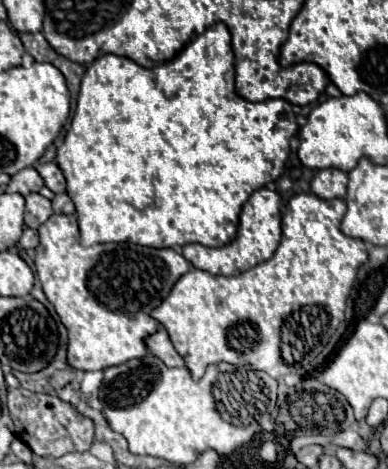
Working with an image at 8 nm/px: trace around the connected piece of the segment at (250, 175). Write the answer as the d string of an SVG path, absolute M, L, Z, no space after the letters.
M215 23L207 27L203 35L199 35L195 41L191 41L183 51L179 51L171 61L165 61L163 65L157 65L153 69L145 69L131 61L129 57L119 55L101 55L97 57L85 71L85 77L81 81L79 101L77 109L71 121L71 129L65 135L63 147L57 151L57 163L67 179L67 193L75 203L79 229L81 229L81 243L83 245L95 245L95 243L137 243L145 247L177 247L187 243L201 243L207 247L223 247L231 243L237 237L239 229L239 213L243 209L243 203L249 199L249 195L255 189L265 187L267 183L275 181L283 173L283 165L289 157L289 141L299 131L297 117L293 111L293 105L285 99L267 99L259 103L251 103L237 95L235 91L235 59L231 49L231 33L227 25Z

